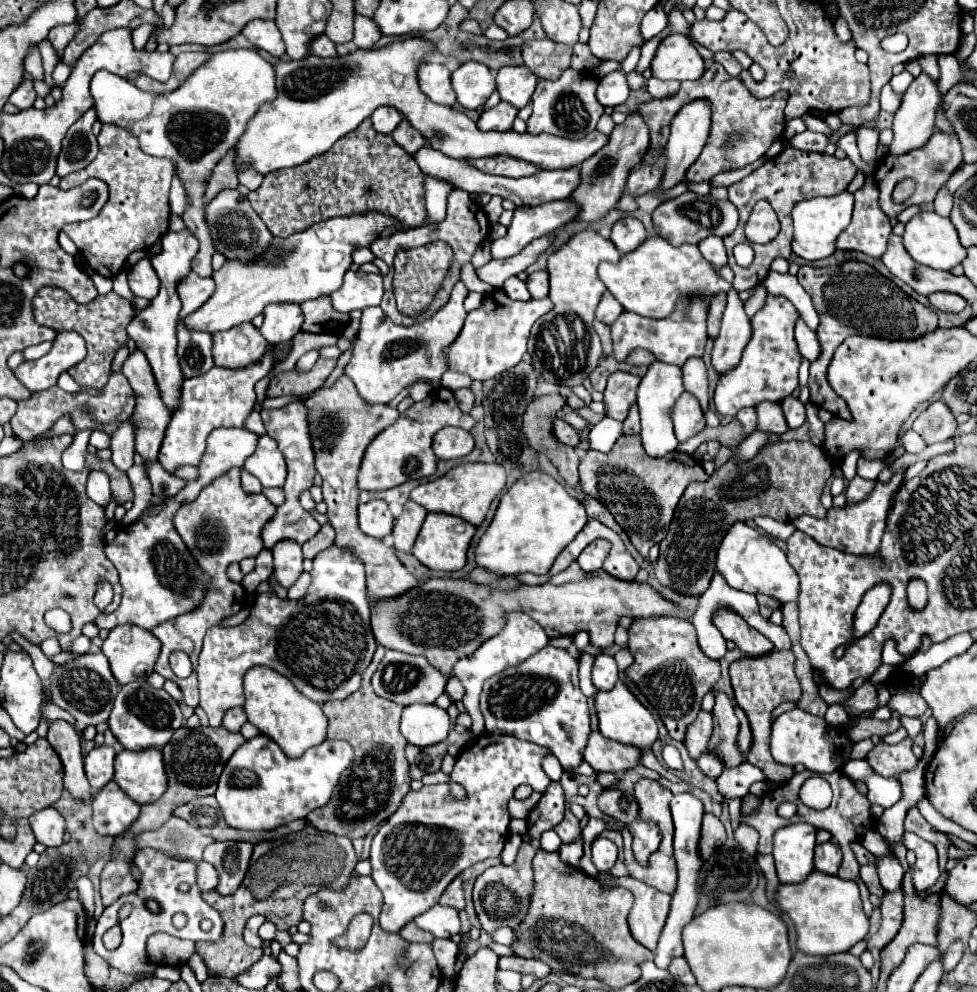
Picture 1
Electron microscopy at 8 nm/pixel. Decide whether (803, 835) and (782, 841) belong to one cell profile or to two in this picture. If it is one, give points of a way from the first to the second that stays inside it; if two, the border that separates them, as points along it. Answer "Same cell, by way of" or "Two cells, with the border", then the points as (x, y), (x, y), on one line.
Same cell, by way of (791, 836)

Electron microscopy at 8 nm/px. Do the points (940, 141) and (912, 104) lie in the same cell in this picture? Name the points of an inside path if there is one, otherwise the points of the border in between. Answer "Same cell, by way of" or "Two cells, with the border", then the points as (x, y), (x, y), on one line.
Two cells, with the border (888, 155), (904, 156), (917, 148), (925, 146), (934, 129), (936, 129)

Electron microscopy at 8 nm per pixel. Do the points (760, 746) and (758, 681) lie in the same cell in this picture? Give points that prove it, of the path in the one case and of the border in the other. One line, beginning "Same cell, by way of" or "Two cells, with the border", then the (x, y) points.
Same cell, by way of (755, 724)

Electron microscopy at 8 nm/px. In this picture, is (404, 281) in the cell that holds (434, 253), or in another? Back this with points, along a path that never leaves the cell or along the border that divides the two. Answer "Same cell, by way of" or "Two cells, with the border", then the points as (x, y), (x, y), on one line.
Same cell, by way of (420, 270)

